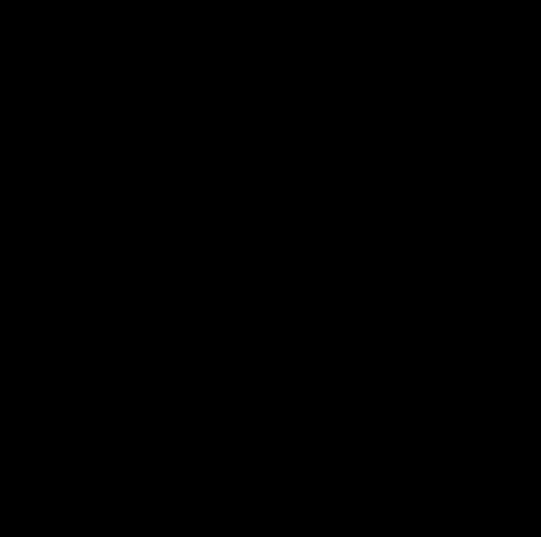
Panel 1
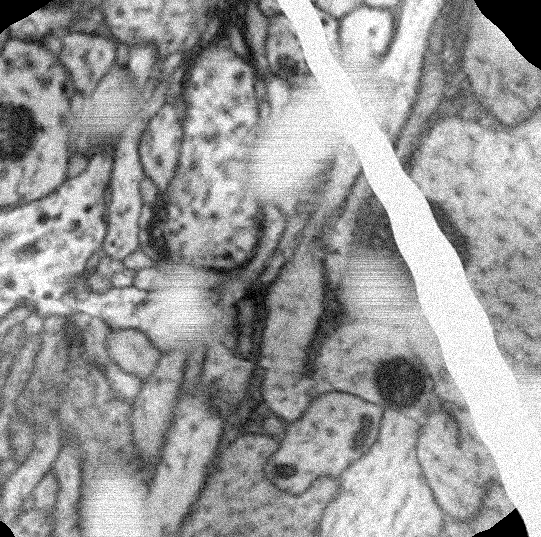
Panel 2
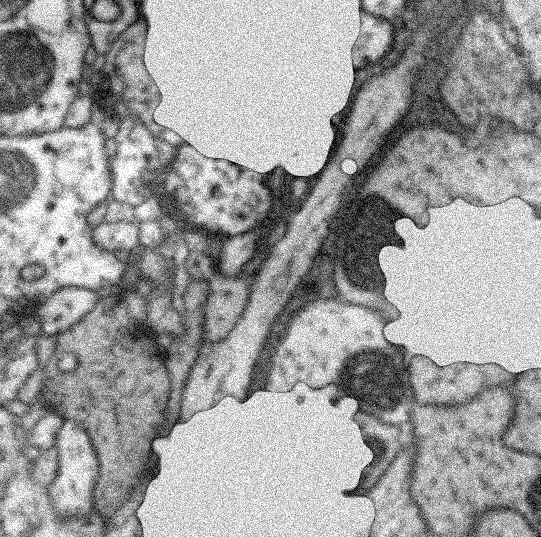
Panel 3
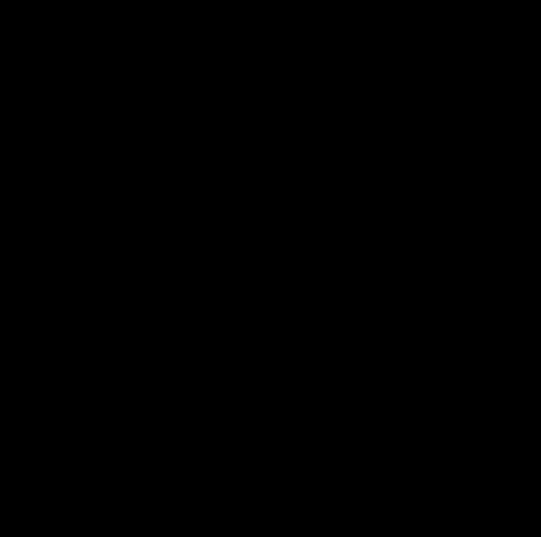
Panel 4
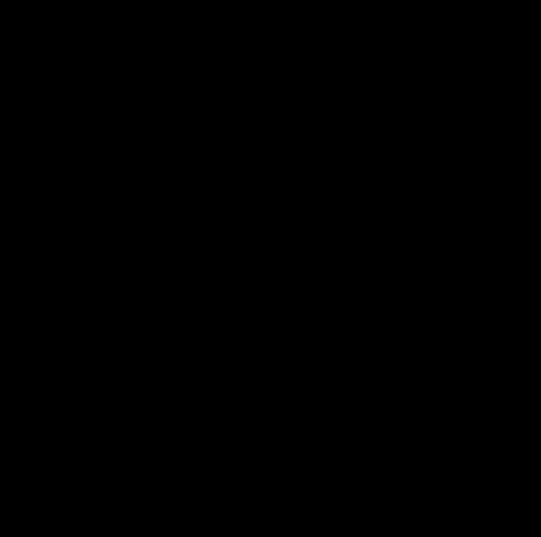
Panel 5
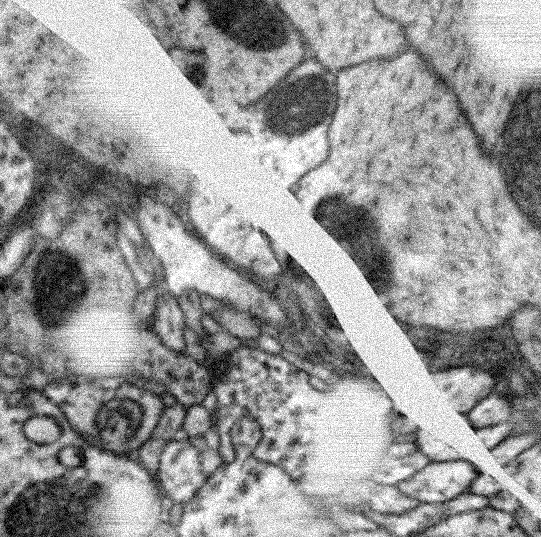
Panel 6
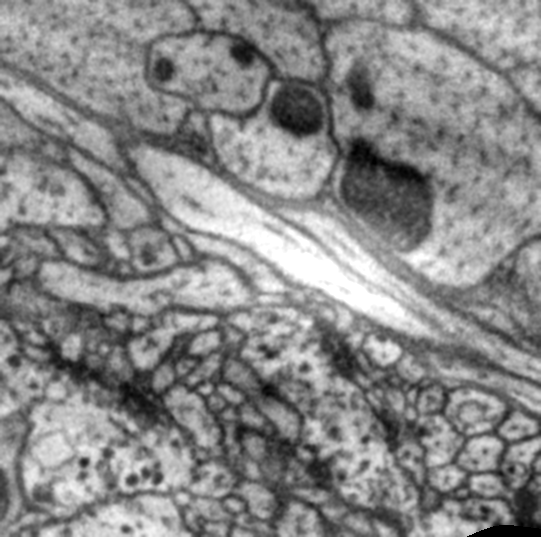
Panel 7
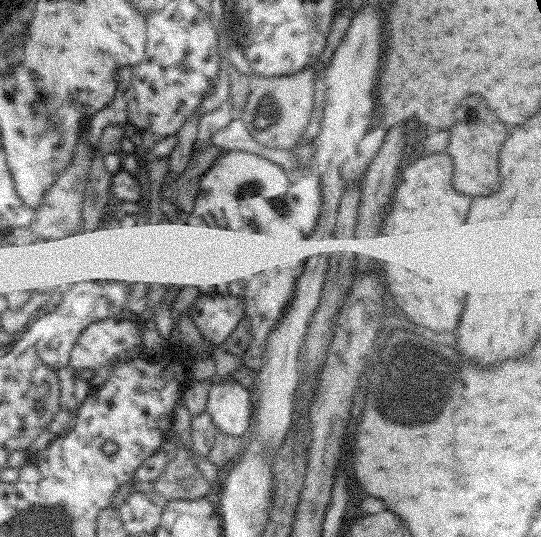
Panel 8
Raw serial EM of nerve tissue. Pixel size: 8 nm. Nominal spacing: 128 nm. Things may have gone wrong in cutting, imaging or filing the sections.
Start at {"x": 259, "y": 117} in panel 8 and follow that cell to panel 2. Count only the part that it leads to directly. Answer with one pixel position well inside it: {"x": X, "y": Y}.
{"x": 133, "y": 349}

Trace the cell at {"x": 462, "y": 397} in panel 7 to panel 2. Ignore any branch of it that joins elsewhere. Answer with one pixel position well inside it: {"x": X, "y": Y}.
{"x": 364, "y": 33}

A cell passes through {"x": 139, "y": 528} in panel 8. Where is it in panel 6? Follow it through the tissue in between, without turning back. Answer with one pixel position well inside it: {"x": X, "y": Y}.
{"x": 400, "y": 462}

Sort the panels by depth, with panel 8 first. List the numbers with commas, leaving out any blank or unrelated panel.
8, 7, 2, 3, 6

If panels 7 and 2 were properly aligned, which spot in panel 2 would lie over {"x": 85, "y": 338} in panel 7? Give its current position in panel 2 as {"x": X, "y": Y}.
{"x": 28, "y": 333}

